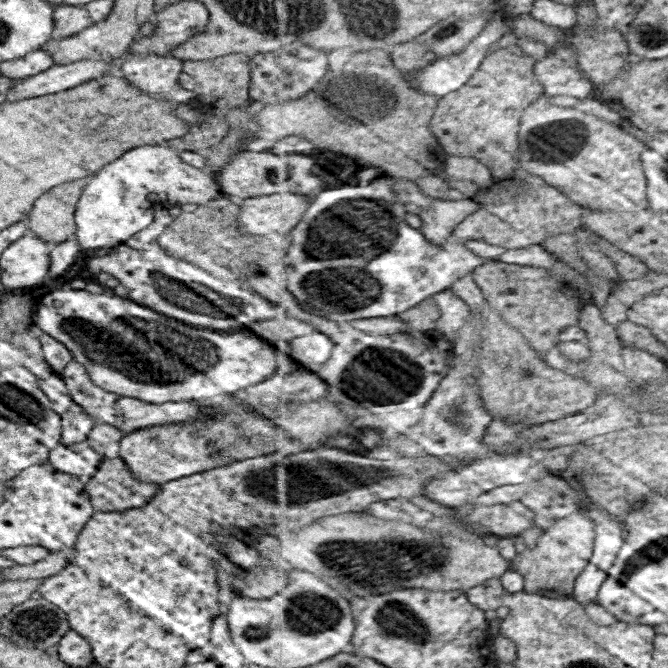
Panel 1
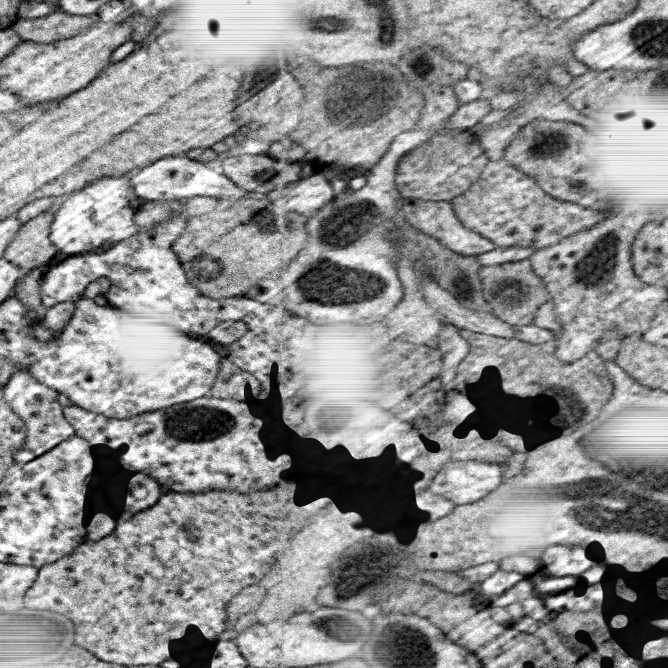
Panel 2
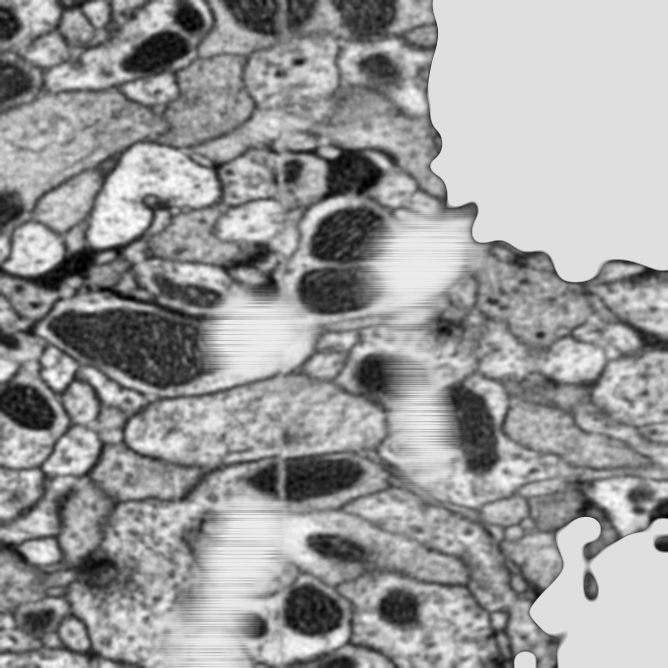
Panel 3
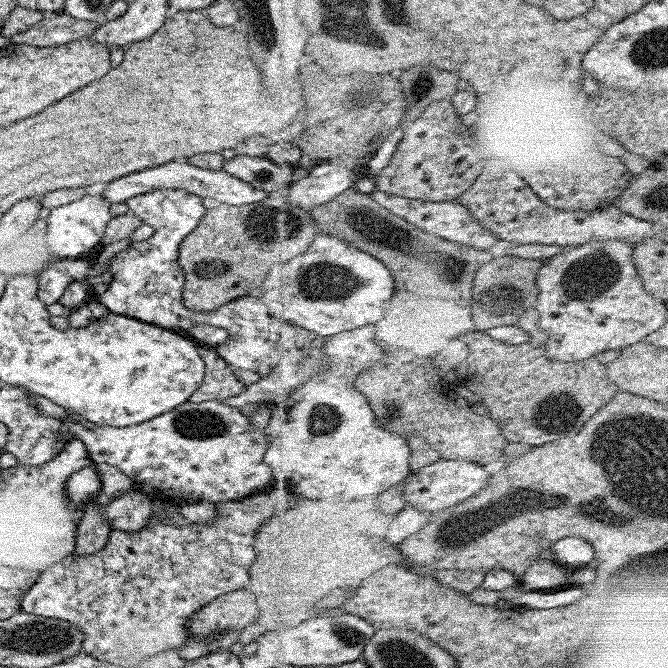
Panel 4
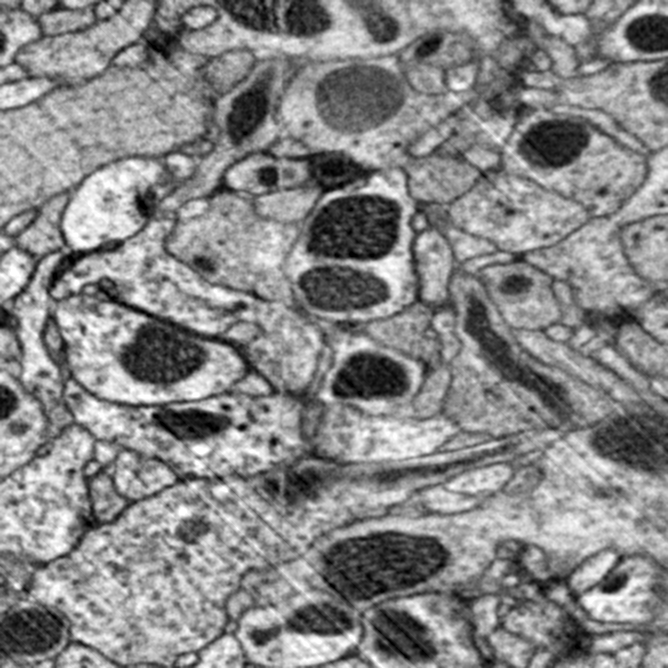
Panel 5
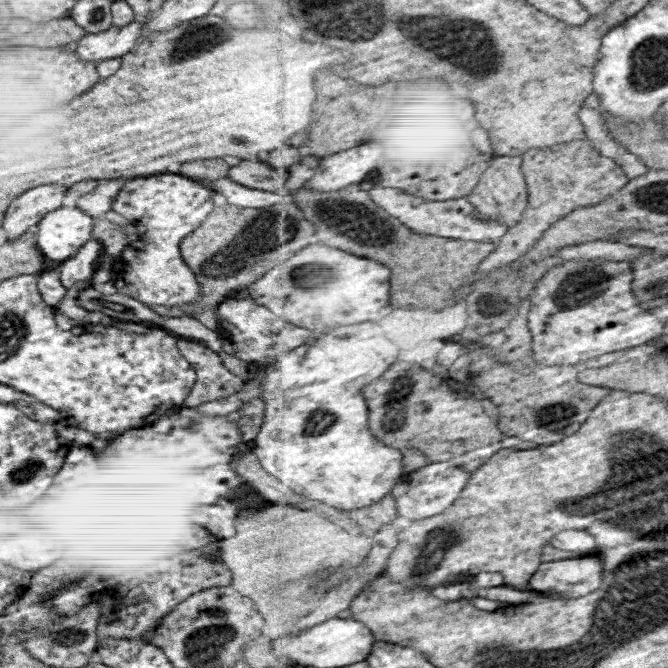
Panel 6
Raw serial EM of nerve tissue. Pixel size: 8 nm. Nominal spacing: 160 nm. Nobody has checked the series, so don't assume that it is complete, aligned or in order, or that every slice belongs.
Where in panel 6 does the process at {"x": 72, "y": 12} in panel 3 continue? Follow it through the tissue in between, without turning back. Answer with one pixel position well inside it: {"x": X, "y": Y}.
{"x": 62, "y": 31}

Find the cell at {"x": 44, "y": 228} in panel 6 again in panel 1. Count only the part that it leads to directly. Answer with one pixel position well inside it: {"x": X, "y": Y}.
{"x": 114, "y": 207}

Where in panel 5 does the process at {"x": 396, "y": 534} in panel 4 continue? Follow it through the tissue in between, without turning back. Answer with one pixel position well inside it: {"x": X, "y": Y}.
{"x": 437, "y": 499}

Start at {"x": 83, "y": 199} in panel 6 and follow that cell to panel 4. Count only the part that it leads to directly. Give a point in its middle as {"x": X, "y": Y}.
{"x": 213, "y": 184}

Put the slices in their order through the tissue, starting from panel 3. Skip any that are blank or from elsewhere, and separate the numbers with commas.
3, 1, 5, 2, 4, 6

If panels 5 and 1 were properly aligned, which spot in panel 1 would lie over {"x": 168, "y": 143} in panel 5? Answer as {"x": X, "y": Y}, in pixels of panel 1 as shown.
{"x": 168, "y": 143}

